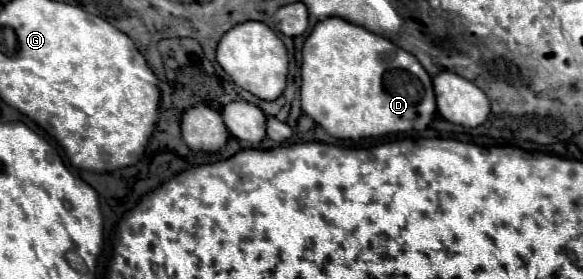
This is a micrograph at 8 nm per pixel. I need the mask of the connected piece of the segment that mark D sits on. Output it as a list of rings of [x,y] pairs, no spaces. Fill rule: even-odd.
[[[327,17],[313,27],[303,45],[301,109],[335,139],[363,139],[425,129],[435,115],[435,101],[431,77],[411,53],[345,19]]]

